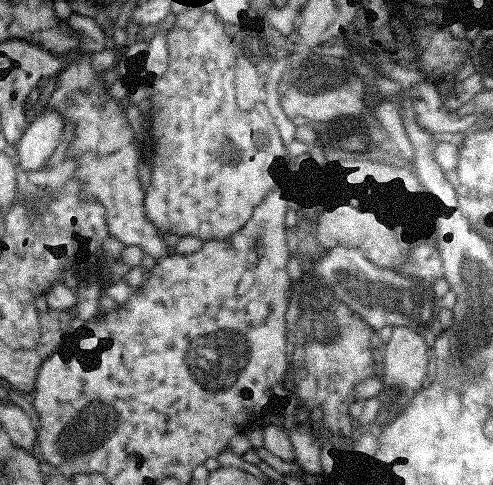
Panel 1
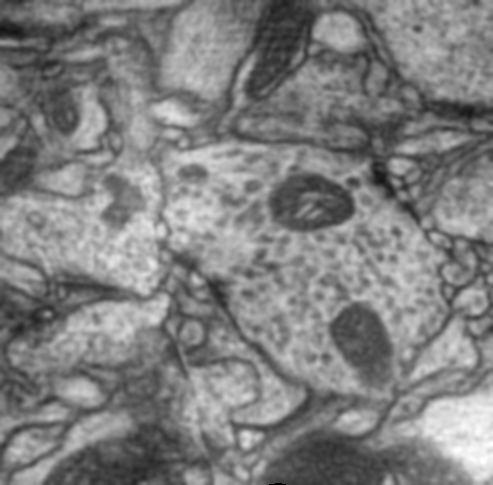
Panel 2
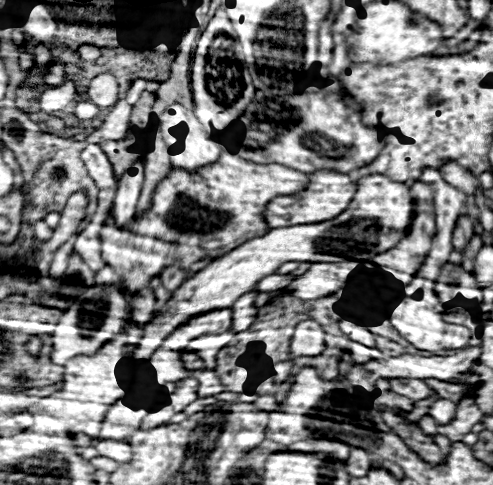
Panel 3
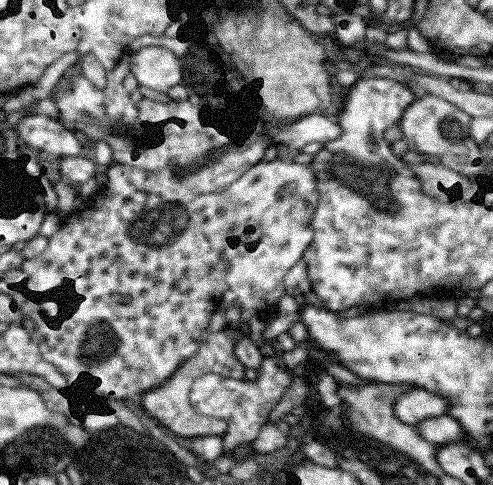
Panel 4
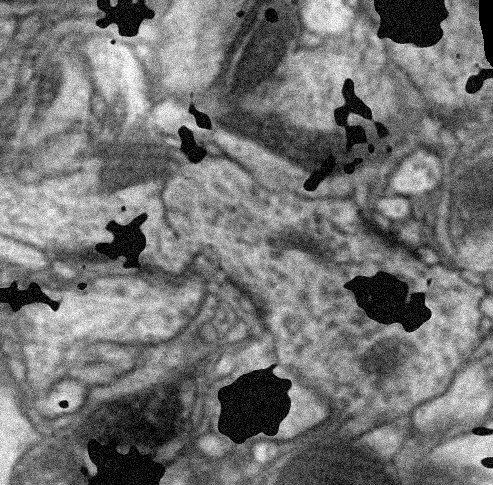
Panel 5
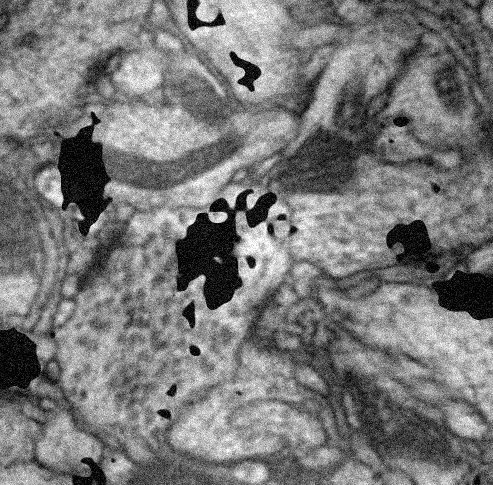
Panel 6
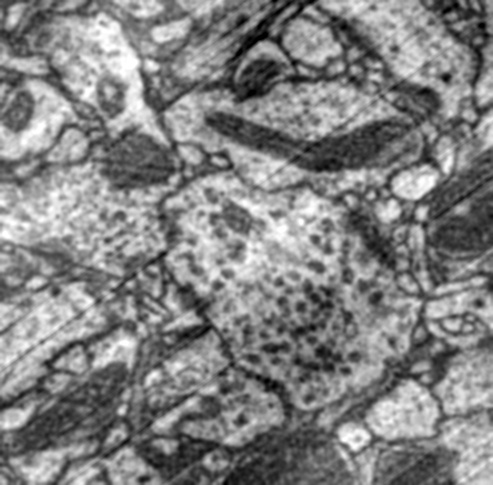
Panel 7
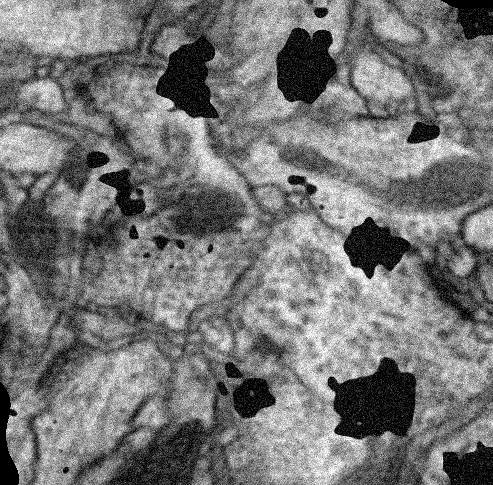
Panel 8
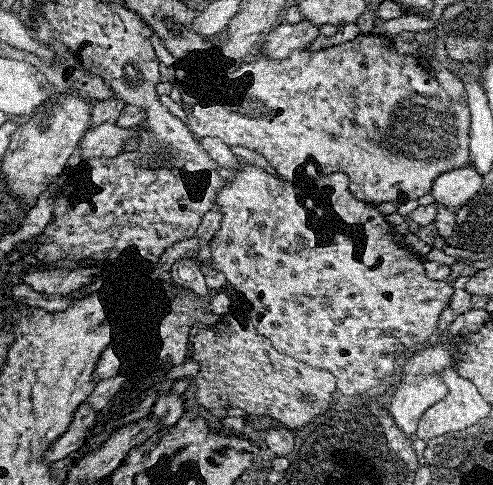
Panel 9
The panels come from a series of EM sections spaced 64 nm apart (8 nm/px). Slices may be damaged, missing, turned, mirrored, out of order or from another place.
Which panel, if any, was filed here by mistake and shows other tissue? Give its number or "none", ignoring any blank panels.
3

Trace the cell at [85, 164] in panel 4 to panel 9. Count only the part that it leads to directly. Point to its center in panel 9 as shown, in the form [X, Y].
[424, 215]

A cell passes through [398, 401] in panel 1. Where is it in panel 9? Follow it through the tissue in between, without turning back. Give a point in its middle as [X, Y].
[324, 2]

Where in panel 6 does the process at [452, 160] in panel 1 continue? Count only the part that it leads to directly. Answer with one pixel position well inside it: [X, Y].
[350, 217]

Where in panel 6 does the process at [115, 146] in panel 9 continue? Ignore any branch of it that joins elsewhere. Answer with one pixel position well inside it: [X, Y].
[399, 148]

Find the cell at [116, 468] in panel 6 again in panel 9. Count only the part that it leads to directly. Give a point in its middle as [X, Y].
[419, 386]

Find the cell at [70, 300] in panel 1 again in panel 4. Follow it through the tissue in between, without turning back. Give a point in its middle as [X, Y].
[247, 354]

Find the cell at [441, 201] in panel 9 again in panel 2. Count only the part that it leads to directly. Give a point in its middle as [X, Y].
[440, 142]

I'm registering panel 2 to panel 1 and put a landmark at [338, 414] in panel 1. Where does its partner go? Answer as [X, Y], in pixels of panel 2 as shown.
[372, 111]

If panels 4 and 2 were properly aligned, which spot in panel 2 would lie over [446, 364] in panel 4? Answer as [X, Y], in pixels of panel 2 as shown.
[70, 348]

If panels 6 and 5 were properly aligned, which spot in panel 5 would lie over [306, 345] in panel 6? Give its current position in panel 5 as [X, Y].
[222, 338]

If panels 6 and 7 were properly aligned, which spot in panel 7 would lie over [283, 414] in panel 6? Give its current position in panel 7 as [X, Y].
[185, 406]

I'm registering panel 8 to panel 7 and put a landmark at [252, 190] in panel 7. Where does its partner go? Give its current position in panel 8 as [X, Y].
[331, 228]

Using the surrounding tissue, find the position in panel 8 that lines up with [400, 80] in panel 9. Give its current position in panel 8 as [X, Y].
[439, 147]

